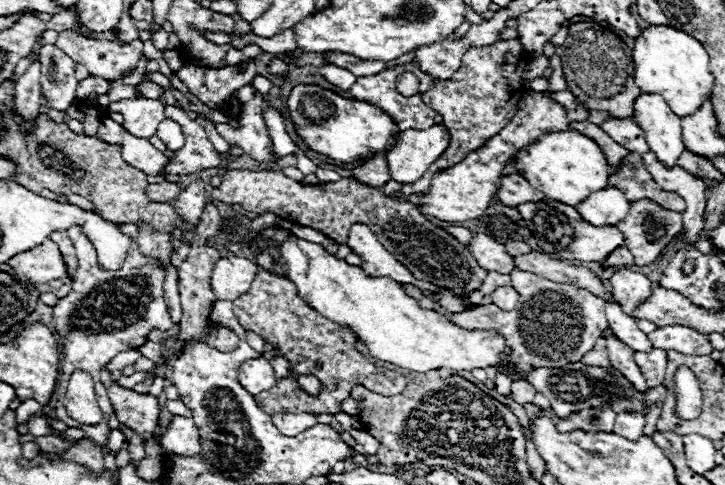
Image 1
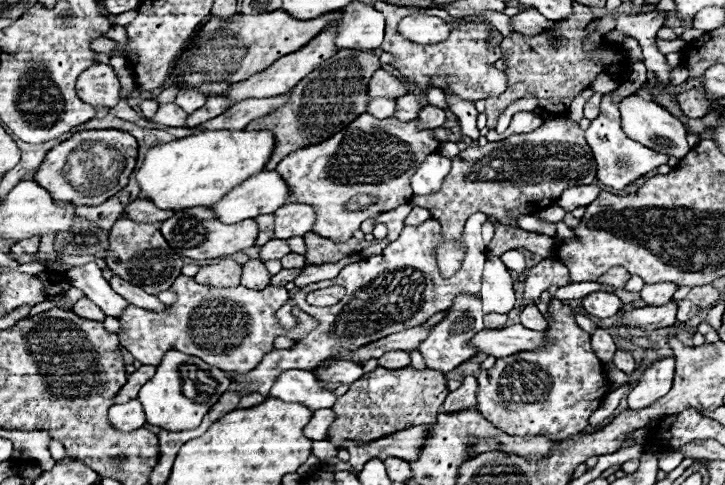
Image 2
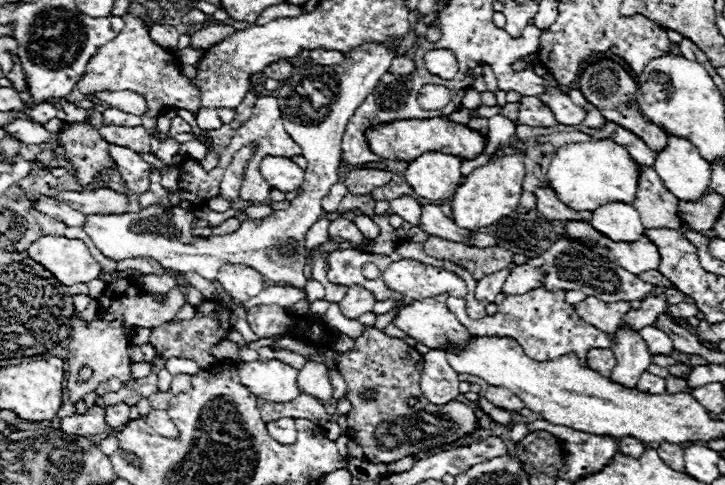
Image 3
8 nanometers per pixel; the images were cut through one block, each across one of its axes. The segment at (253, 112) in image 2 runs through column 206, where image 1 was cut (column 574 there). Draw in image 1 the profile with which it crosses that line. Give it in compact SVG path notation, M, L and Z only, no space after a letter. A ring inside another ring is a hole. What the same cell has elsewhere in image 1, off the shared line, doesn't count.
M570 122L570 128L572 130L578 130L580 134L588 134L588 138L592 138L600 150L604 150L604 156L608 158L608 164L612 168L616 168L620 164L620 160L628 154L628 150L620 144L616 144L600 126L596 124L590 124L590 122Z

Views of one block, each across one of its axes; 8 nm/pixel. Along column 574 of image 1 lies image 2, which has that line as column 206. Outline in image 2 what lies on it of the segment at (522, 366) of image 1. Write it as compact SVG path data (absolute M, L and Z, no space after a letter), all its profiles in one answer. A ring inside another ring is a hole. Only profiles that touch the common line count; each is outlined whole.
M180 274L176 278L176 284L172 286L172 290L178 294L178 300L166 312L150 312L150 310L138 308L138 306L128 306L128 310L124 310L124 314L120 316L120 334L118 334L120 344L142 364L158 366L168 350L180 350L184 354L198 356L204 362L208 362L208 364L212 364L212 366L216 366L224 372L232 370L232 372L238 372L238 374L246 374L246 372L254 370L260 364L262 356L274 348L276 336L288 336L292 340L300 340L310 330L316 328L316 320L310 318L306 312L302 312L298 306L292 308L292 316L296 316L298 324L290 330L280 326L280 322L276 318L276 310L280 306L284 306L286 300L288 300L286 288L282 288L280 294L266 294L266 290L278 290L278 286L268 286L268 288L264 288L264 292L262 290L248 290L244 286L212 288L212 286L202 286L202 284L194 282L194 278Z

